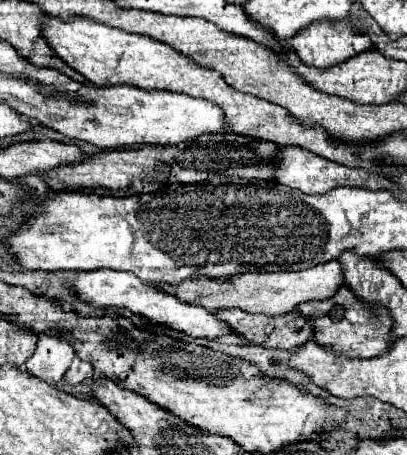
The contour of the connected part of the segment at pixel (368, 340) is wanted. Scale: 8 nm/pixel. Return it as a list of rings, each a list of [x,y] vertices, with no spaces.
[[[342,285],[330,299],[300,303],[300,307],[296,307],[294,311],[308,319],[308,325],[314,331],[314,341],[322,347],[334,349],[338,355],[376,357],[386,353],[390,347],[390,315],[384,309],[372,309],[366,303],[360,303],[360,299],[356,299],[346,285]]]

